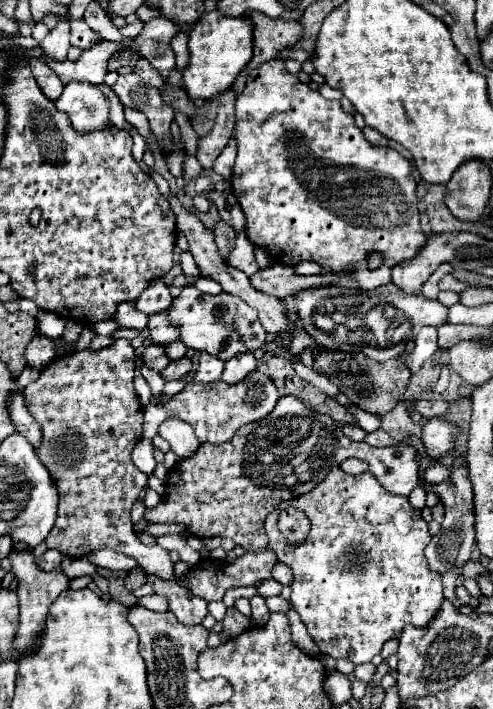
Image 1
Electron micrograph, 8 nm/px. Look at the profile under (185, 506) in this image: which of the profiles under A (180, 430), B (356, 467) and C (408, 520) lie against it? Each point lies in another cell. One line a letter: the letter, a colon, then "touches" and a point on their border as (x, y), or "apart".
A: touches (193, 454)
B: touches (360, 459)
C: touches (290, 499)

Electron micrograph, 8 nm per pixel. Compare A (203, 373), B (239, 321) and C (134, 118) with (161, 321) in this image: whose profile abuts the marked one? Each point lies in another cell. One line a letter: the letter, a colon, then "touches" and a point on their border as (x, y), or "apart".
A: apart
B: touches (173, 323)
C: apart

